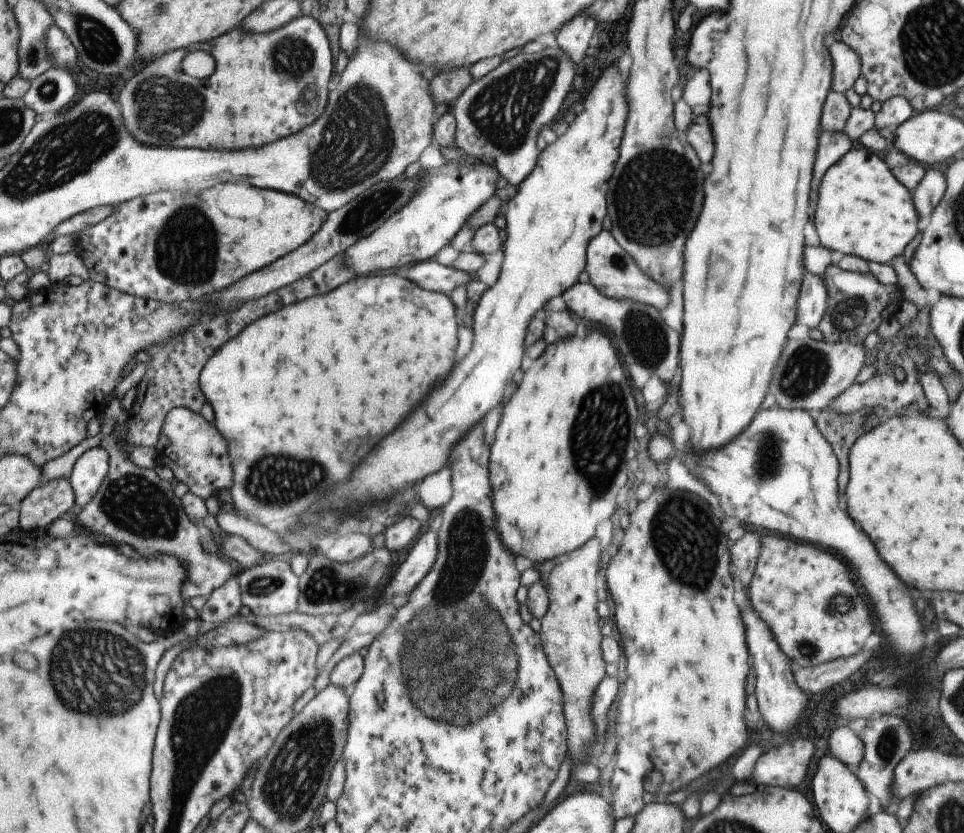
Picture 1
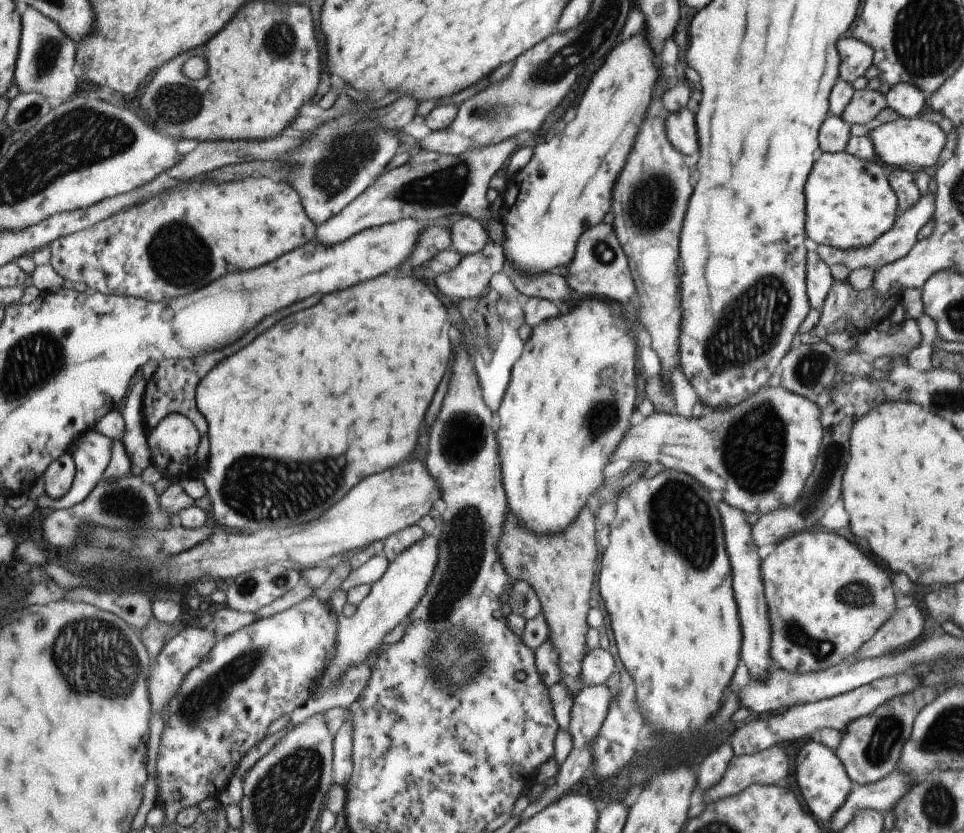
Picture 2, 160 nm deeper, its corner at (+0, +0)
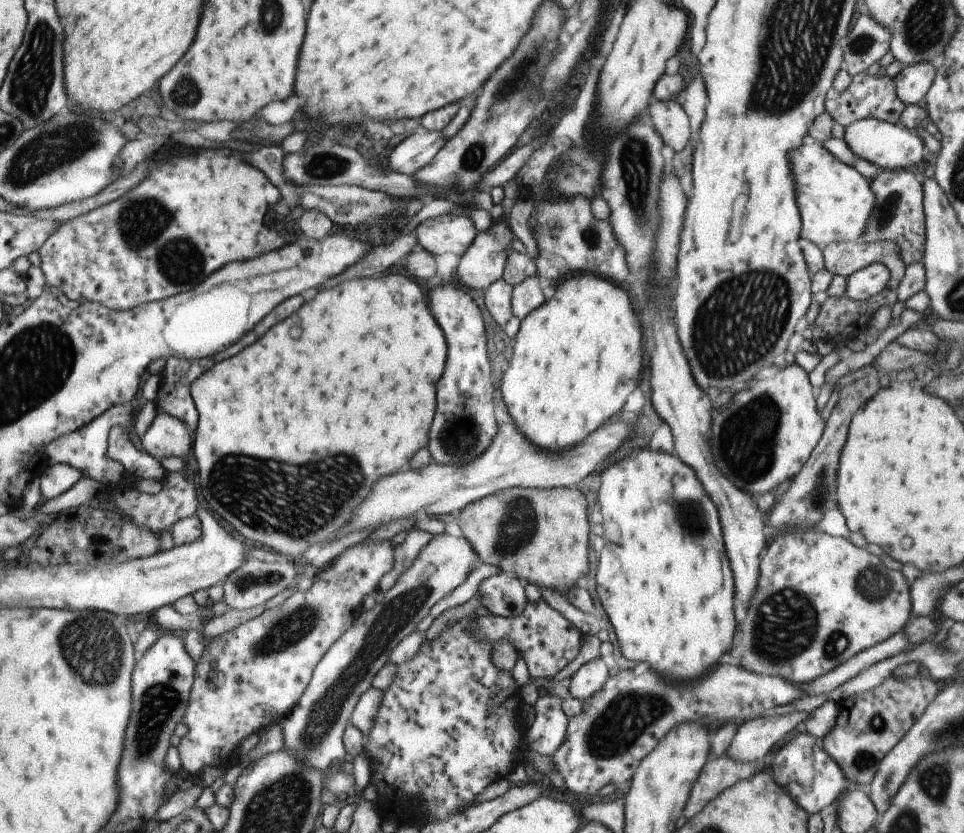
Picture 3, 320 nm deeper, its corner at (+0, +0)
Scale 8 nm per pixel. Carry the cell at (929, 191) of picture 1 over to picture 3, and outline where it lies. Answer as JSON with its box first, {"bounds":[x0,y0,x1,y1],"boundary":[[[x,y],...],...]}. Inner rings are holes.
{"bounds":[822,240,904,291],"boundary":[[[859,240],[837,241],[822,249],[824,269],[844,278],[871,263],[883,263],[889,271],[887,288],[894,291],[904,274],[904,264],[898,258],[898,247],[891,241],[863,243]]]}

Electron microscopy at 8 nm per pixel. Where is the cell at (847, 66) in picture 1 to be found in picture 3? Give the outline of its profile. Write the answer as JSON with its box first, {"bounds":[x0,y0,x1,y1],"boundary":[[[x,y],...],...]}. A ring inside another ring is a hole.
{"bounds":[841,13,891,77],"boundary":[[[867,13],[857,16],[841,44],[843,68],[851,77],[867,70],[889,50],[891,37],[891,31]]]}

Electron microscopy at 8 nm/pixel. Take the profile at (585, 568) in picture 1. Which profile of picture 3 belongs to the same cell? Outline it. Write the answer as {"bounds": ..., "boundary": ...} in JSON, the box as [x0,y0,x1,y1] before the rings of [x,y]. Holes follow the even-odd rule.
{"bounds":[454,487,593,598],"boundary":[[[509,487],[466,504],[456,513],[454,521],[458,522],[462,536],[475,551],[479,563],[492,564],[503,573],[515,575],[523,583],[543,587],[544,590],[555,589],[561,598],[565,598],[562,591],[576,586],[577,577],[587,574],[587,547],[593,538],[589,534],[589,510],[585,498],[575,487]]]}

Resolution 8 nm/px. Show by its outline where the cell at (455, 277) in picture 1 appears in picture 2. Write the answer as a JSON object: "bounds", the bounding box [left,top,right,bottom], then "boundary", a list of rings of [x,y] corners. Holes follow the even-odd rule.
{"bounds":[435,240,504,300],"boundary":[[[489,240],[479,252],[461,257],[453,270],[437,274],[435,287],[451,300],[479,297],[487,291],[491,277],[499,273],[504,264],[501,244]]]}

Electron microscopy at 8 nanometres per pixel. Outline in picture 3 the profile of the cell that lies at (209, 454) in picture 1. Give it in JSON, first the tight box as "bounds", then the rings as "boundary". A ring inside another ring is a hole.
{"bounds":[139,413,192,460],"boundary":[[[156,413],[139,439],[144,452],[157,460],[168,456],[185,458],[192,445],[184,422],[167,413]]]}

